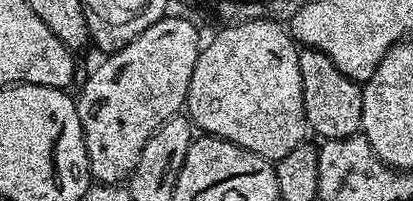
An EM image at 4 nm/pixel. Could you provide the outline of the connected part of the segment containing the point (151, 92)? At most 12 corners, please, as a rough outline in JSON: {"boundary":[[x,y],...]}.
{"boundary":[[163,16],[76,101],[95,183],[125,183],[185,107],[200,49]]}

